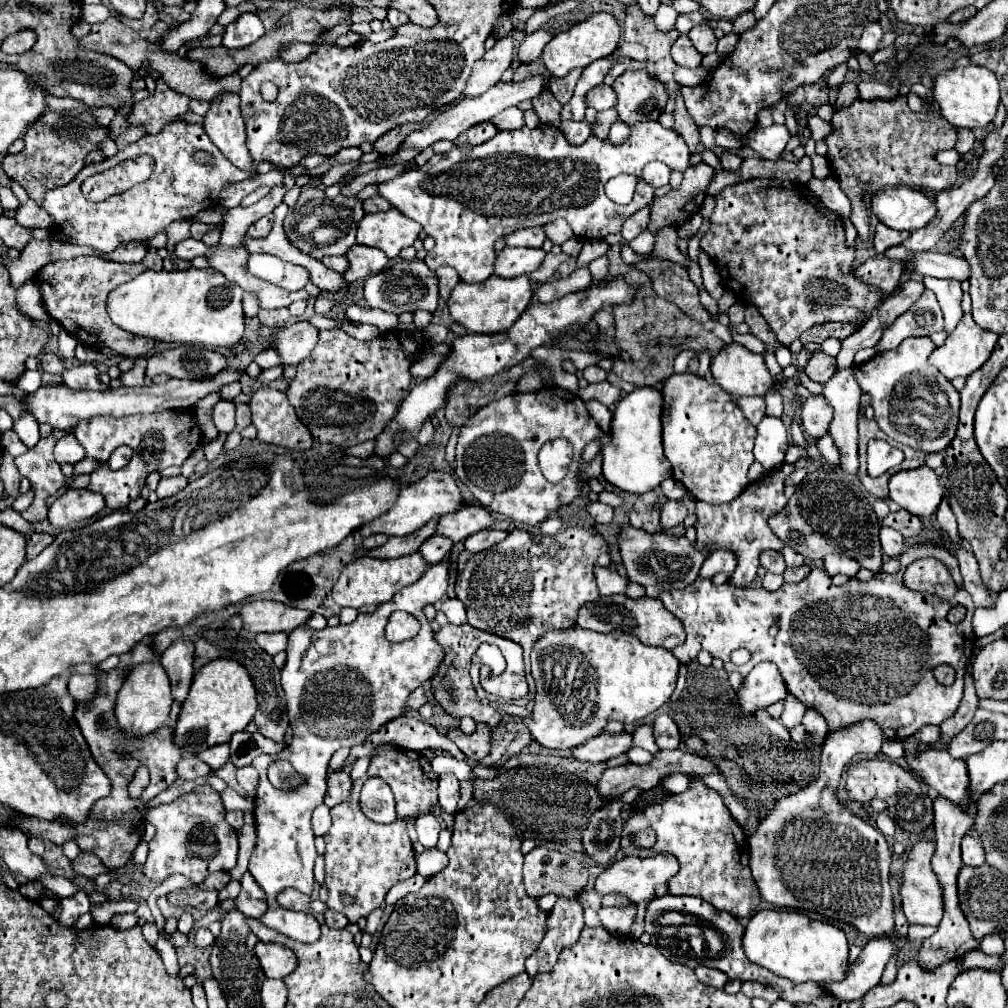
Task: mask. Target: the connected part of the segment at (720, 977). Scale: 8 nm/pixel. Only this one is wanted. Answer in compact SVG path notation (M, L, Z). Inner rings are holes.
M697 966L695 974L697 974L697 978L699 978L701 984L711 986L711 988L723 988L725 982L727 982L727 976L723 972L719 972L719 970L713 970L713 968Z

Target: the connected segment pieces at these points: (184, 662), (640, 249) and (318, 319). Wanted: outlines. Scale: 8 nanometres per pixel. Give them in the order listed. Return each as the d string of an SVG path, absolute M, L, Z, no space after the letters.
M189 638L175 640L161 656L159 664L165 668L171 688L173 688L173 698L183 702L187 698L191 680L193 680L193 654L195 646Z
M649 230L641 232L635 240L629 242L629 246L637 252L637 254L649 254L651 248L653 248L653 234Z
M313 314L309 318L309 324L313 324L317 330L329 330L329 328L339 328L337 322L329 320L329 316L321 316L321 314Z

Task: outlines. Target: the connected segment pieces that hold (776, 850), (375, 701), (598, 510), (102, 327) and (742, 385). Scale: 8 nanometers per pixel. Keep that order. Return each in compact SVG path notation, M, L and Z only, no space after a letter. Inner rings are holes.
M859 720L857 724L843 726L841 730L827 732L821 754L821 774L819 780L811 782L807 788L801 788L795 794L775 800L771 810L763 818L755 832L749 836L749 868L761 892L761 898L777 908L791 908L801 912L817 912L831 920L841 920L851 924L855 930L869 936L891 936L895 932L893 920L893 898L889 888L889 868L891 856L885 836L849 812L835 796L835 790L841 780L841 772L859 752L879 752L885 742L881 728L873 720Z
M449 558L441 560L439 564L433 564L425 570L425 574L421 576L421 580L417 580L417 584L411 584L409 588L401 588L401 592L397 592L397 596L393 596L393 600L389 600L389 604L381 604L373 614L359 614L355 622L351 624L339 624L339 626L327 626L325 630L313 630L313 628L295 628L293 632L289 632L287 636L287 660L285 666L281 668L281 684L285 690L285 698L287 698L287 708L289 708L289 722L295 728L293 730L293 740L291 744L275 756L267 756L267 758L255 758L253 766L259 770L259 786L257 786L257 796L255 796L255 822L257 822L257 846L251 854L251 862L249 862L249 872L251 876L257 880L257 884L267 892L267 902L269 902L269 910L259 918L259 922L271 930L277 930L285 936L291 936L299 942L313 942L321 936L321 924L315 916L307 916L307 914L299 914L299 912L291 912L285 910L277 904L275 896L283 890L283 888L295 888L303 894L311 894L313 892L313 862L317 858L317 850L313 844L313 828L311 828L311 814L313 810L323 802L325 790L327 790L327 764L333 756L333 752L337 748L353 748L353 746L363 746L365 740L377 732L377 728L381 728L383 724L387 724L389 720L399 718L401 714L405 714L407 708L407 696L419 688L423 682L431 680L433 672L437 672L437 668L441 666L441 660L445 658L441 644L435 642L433 638L433 630L429 626L429 620L423 614L423 606L425 604L435 604L437 600L441 600L447 592L447 578L449 578ZM395 610L405 610L409 614L413 614L419 622L421 622L421 630L415 638L405 640L401 644L391 644L385 638L385 626L389 622L391 612ZM279 758L285 758L291 762L291 766L295 768L297 774L301 774L305 778L305 782L293 790L279 790L275 788L269 780L267 780L267 766Z
M589 502L583 506L583 510L597 522L597 524L609 524L613 520L613 508L603 502Z
M79 256L73 260L59 260L43 266L41 272L37 274L37 284L43 294L43 302L49 316L59 320L69 334L81 336L81 342L85 344L105 344L107 348L111 348L121 356L139 358L149 354L155 348L155 340L139 338L139 336L133 336L131 332L117 328L109 320L109 314L105 312L105 300L111 288L127 280L133 280L137 274L145 270L149 270L149 266L143 262L125 264L125 262L109 262L105 258Z
M729 344L725 350L715 354L711 360L711 374L713 374L715 382L731 396L765 396L771 390L777 392L783 384L775 376L769 374L763 356L749 352L741 344Z

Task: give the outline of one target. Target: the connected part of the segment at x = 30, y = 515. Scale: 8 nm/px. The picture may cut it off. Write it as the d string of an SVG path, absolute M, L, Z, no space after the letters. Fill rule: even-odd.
M53 436L41 438L35 448L29 448L23 456L15 458L21 476L27 476L35 490L33 504L21 512L21 516L31 524L47 518L47 498L57 494L67 482L61 466L53 458L55 442L57 440Z

